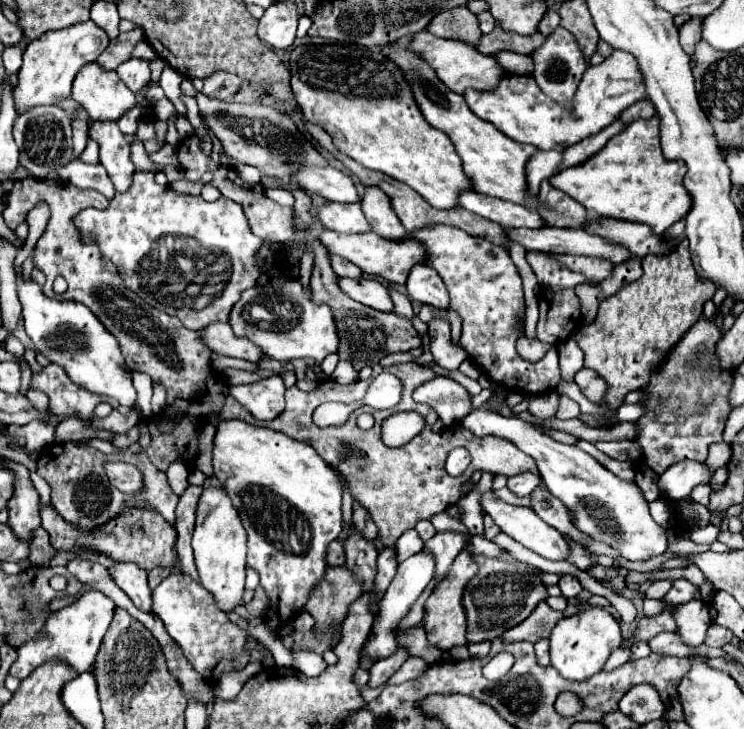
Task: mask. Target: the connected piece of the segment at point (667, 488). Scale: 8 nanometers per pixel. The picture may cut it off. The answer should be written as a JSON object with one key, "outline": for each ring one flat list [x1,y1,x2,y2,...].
{"outline":[[681,460,671,468,667,468,663,476,659,476,657,486,667,498,681,500,689,496,695,486,709,484,711,478,713,478,713,472,705,466,705,462]]}

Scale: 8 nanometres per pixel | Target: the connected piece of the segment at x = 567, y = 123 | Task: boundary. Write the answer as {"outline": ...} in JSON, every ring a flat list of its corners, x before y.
{"outline":[[613,50,609,58,605,58,599,66,589,66,577,88,571,108,565,108,545,96,533,76,519,76,519,74,505,74,501,84,495,90,475,90,467,88,463,98,469,110,479,116,481,120,491,122,497,130,521,144,533,144,541,150,559,150,563,152,571,144,577,144,585,136,593,136,607,128,613,120,619,118,619,112,627,110,637,100,645,98,645,84,637,60,627,54]]}

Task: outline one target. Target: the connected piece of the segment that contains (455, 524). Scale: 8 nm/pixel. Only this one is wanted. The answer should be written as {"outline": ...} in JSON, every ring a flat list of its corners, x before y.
{"outline":[[447,512,435,514,435,516,431,518,431,524,433,524,437,530,459,530,459,532,467,534,467,528,461,524,461,520,451,518]]}

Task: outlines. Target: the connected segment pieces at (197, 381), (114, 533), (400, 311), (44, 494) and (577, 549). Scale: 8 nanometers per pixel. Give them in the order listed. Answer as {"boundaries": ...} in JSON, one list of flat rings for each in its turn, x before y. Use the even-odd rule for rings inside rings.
{"boundaries":[[[35,178,17,180,13,190,7,193,7,208,3,212,5,224,11,230,15,230,25,220,29,210,41,200,47,200,47,204,51,208,49,226,33,250,35,266,41,268,47,276,43,290,51,298,75,300,75,302,81,302,87,308,91,308,91,312,95,312,95,316,103,322,103,326,113,336,117,336,119,348,123,352,123,358,127,360,127,366,131,370,149,374,153,378,153,382,161,382,167,388,165,412,159,414,159,418,155,422,153,422,153,416,151,416,151,420,147,418,147,420,139,422,141,446,145,448,153,466,161,472,167,472,169,464,177,462,177,460,187,464,189,468,195,468,195,458,199,454,197,440,199,440,201,430,207,424,207,422,203,422,203,418,209,418,211,414,221,410,225,404,225,398,229,396,227,382,223,380,223,384,213,388,211,408,205,402,205,398,209,396,207,382,209,382,209,374,211,374,211,364,209,364,209,348,205,348,203,336,199,336,199,332,185,328,179,318,163,314,157,308,149,306,143,298,139,298,135,292,131,292,123,284,123,278,119,276,117,268,113,264,107,264,107,260,103,260,103,256,99,256,99,248,95,244,81,242,79,230,73,224,73,216,79,214,87,206,105,210,109,200,103,194,99,194,95,190,81,190,69,182,59,184,59,186,49,186,43,180,35,180],[57,276,63,276,69,284,65,294,53,294,53,290,51,290,51,284],[165,416,171,416,177,420,177,424,169,432,159,430,159,422]],[[41,506,41,526,49,532,51,546,55,550,93,548,99,554,105,554,109,558,115,558,115,560,121,560,121,562,135,562,145,570,151,570,155,566,169,566,175,560,173,546,177,542,177,532,155,510,127,508,119,518,111,520,103,528,99,528,95,532,79,532,79,528,73,528,71,524,67,524,55,512,53,506]],[[383,279,382,284,387,286,387,289,389,290,389,294,394,303,394,313,412,319,413,307,411,300,407,296,399,293,394,287,392,287,392,283,387,282,387,280]],[[30,471,30,478,39,493,40,502,43,505,50,505,51,488,49,484,42,477,36,475,35,472]],[[569,542,569,548,571,548,571,554,569,554,569,562,571,564,575,564,575,566,579,566,579,570,589,570,591,566,595,566,597,562,591,558,593,554,583,546,583,544,579,544,579,542]]]}

